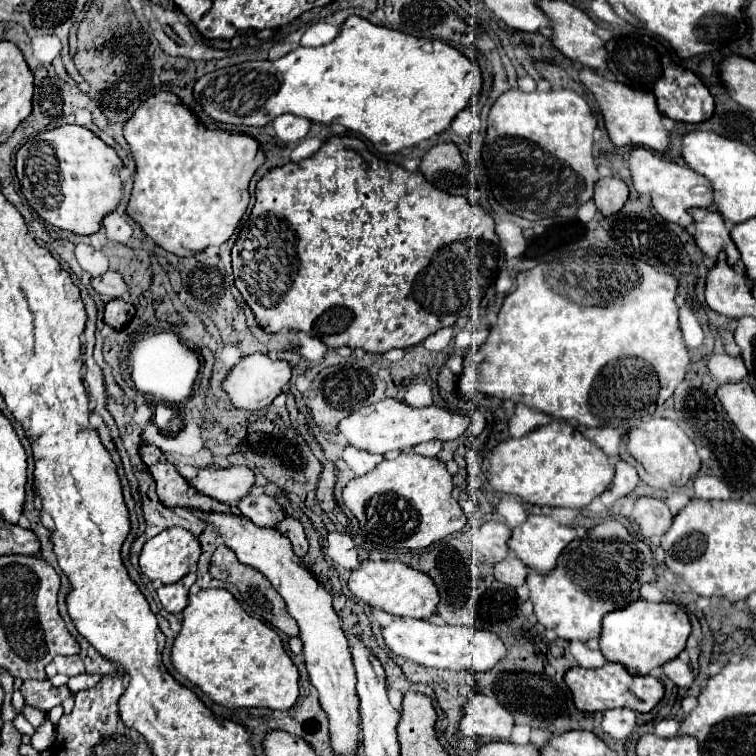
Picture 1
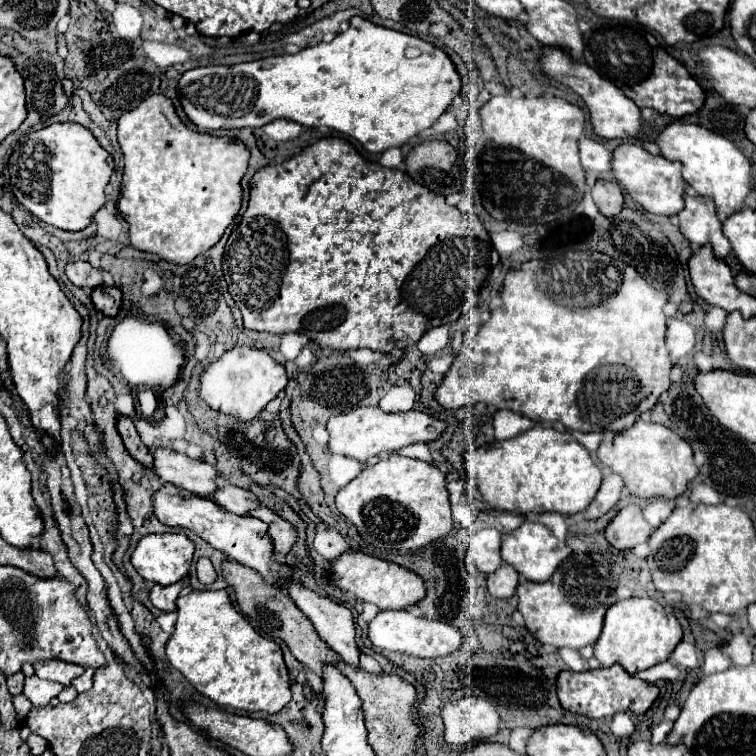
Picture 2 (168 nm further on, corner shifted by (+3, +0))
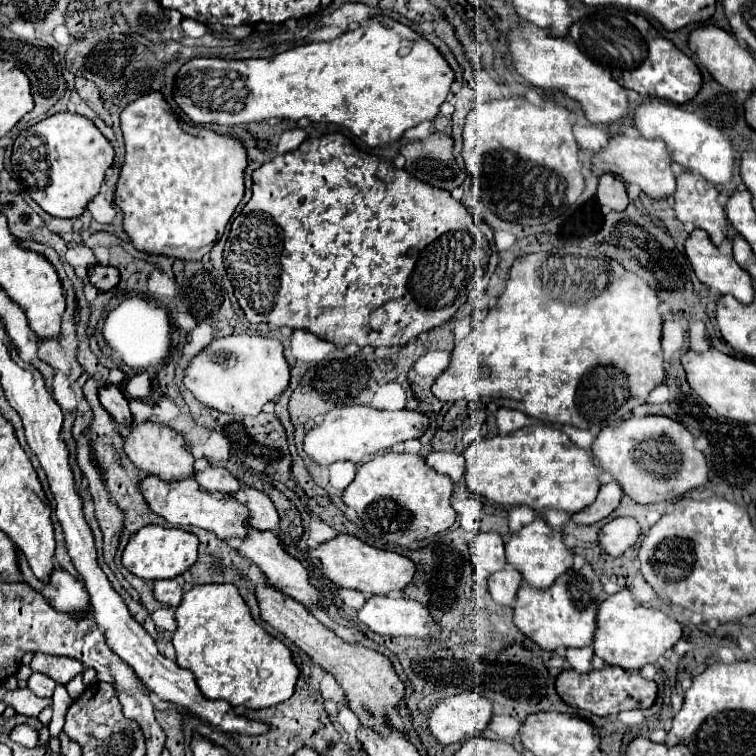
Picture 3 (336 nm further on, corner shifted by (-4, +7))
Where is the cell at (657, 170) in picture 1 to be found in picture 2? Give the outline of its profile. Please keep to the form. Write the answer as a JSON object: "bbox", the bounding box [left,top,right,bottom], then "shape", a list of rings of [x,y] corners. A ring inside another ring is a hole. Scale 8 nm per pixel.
{"bbox":[612,144,686,216],"shape":[[[620,144],[614,150],[612,170],[618,182],[628,190],[634,202],[642,204],[648,212],[658,216],[676,216],[684,206],[686,180],[680,176],[682,164],[666,160],[664,156],[654,156],[640,144]]]}

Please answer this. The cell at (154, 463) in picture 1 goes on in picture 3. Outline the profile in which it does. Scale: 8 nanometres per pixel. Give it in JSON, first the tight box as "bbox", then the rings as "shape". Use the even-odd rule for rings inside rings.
{"bbox":[99,385,133,429],"shape":[[[115,385],[101,387],[99,389],[99,401],[121,427],[127,429],[131,425],[133,415],[129,411],[129,403],[127,403],[127,399],[119,387],[115,387]]]}

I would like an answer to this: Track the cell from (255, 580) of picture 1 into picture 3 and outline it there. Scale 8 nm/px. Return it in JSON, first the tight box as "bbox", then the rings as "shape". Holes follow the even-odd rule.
{"bbox":[257,585,405,733],"shape":[[[257,585],[257,601],[261,607],[261,619],[267,621],[271,627],[275,627],[279,633],[283,633],[287,639],[291,639],[319,667],[323,667],[327,673],[331,673],[337,679],[337,683],[345,689],[349,709],[359,717],[359,721],[363,725],[371,725],[371,727],[379,729],[379,733],[383,733],[383,729],[387,729],[385,707],[397,707],[397,703],[405,695],[405,687],[399,681],[391,661],[379,651],[339,639],[329,627],[325,627],[311,613],[307,613],[307,609],[301,603],[275,591],[271,585],[267,585],[267,587]]]}

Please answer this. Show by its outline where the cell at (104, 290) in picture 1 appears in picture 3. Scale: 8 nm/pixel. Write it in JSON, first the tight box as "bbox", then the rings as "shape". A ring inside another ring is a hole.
{"bbox":[65,243,97,267],"shape":[[[67,243],[65,259],[71,267],[91,267],[97,263],[93,251],[81,243]]]}

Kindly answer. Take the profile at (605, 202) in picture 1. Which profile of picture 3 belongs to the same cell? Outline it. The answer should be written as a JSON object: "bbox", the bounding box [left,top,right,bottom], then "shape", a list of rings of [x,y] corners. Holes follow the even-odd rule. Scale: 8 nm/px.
{"bbox":[597,173,627,211],"shape":[[[611,173],[601,175],[599,189],[597,189],[597,199],[601,205],[607,205],[615,211],[625,211],[627,209],[627,191],[621,179],[617,179]]]}

